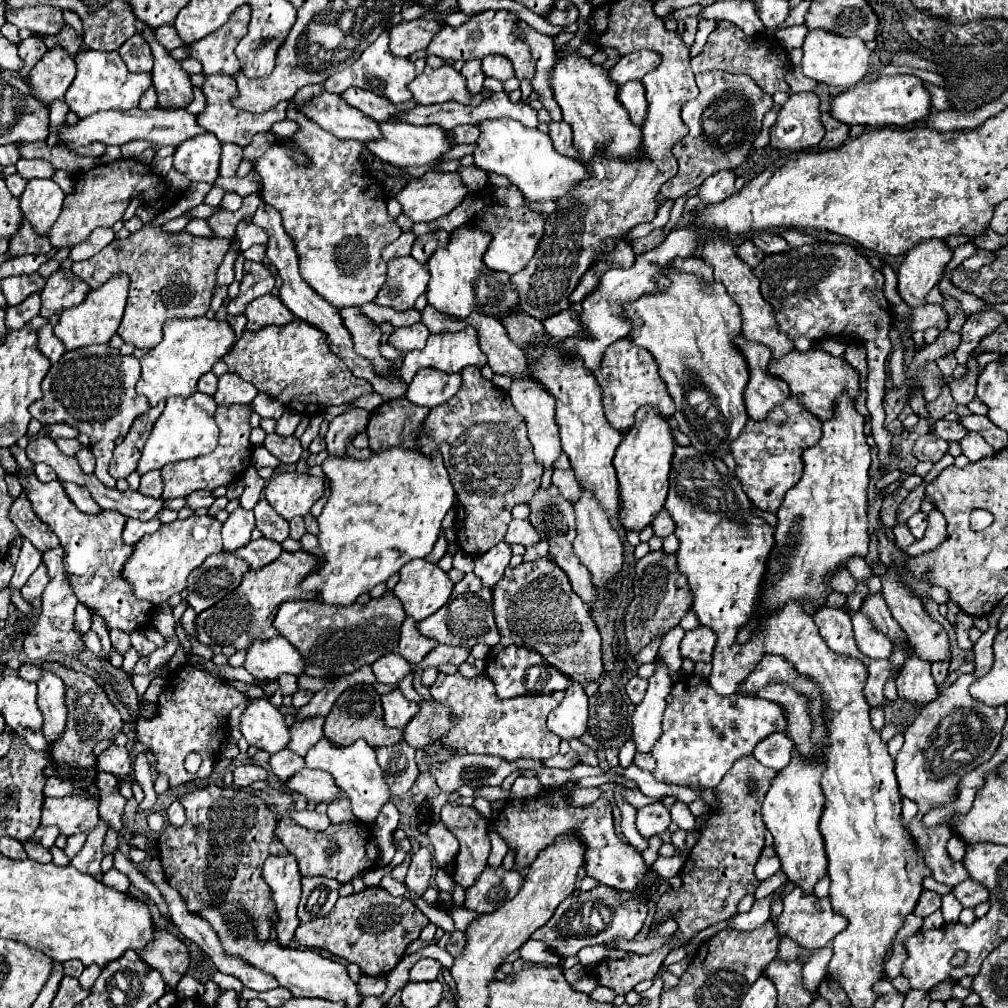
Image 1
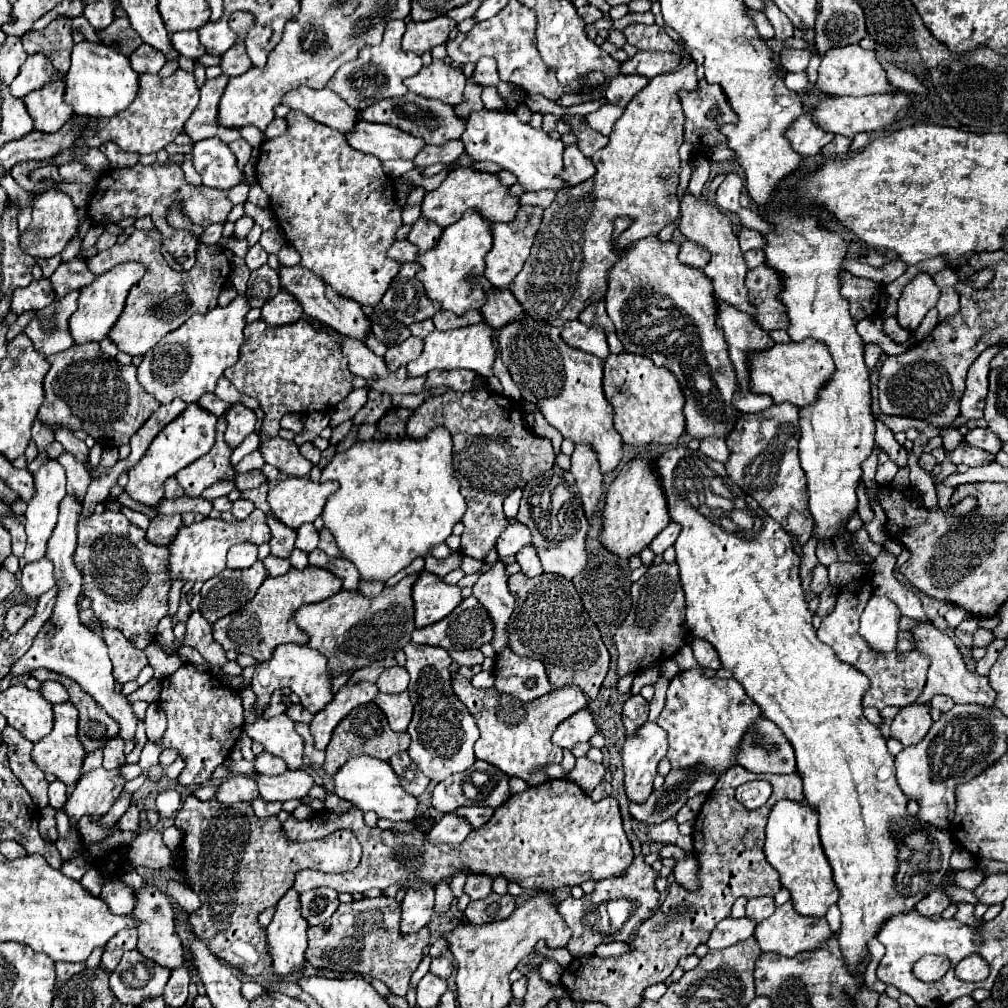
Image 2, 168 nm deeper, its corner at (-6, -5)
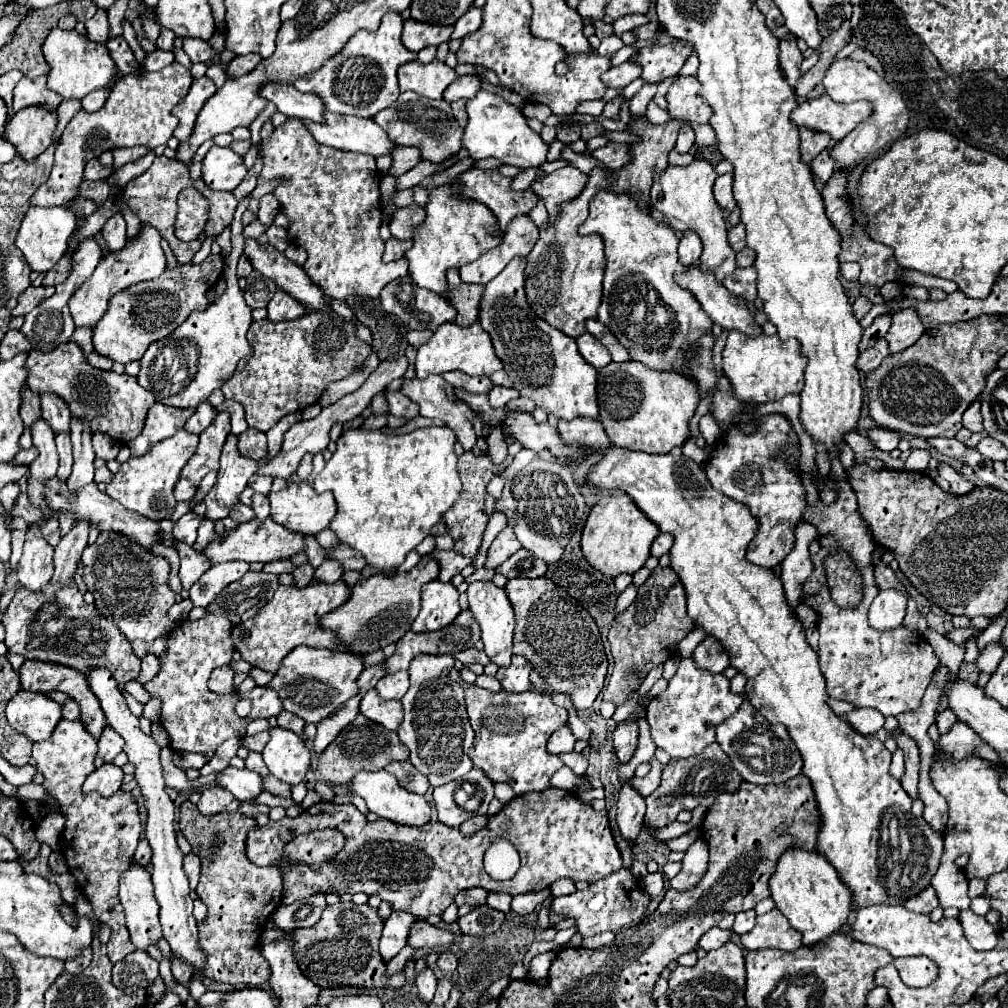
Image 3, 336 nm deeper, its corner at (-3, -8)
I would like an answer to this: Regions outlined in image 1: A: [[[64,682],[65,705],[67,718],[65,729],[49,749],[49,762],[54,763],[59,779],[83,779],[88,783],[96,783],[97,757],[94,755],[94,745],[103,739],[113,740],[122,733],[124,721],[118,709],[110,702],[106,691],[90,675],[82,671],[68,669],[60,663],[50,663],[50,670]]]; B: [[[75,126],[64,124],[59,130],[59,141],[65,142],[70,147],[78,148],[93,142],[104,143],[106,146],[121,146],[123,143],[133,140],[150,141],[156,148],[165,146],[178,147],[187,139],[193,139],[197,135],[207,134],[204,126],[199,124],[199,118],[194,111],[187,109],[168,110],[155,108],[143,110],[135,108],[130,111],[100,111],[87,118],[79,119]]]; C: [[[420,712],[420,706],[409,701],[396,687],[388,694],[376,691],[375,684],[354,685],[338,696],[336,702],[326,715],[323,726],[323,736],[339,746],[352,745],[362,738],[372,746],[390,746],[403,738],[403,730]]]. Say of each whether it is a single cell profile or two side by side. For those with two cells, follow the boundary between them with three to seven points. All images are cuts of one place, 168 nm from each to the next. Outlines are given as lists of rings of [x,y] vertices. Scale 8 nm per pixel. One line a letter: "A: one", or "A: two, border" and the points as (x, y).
A: one
B: one
C: two, border (381, 694), (380, 702), (384, 722), (390, 727), (397, 727), (402, 730)

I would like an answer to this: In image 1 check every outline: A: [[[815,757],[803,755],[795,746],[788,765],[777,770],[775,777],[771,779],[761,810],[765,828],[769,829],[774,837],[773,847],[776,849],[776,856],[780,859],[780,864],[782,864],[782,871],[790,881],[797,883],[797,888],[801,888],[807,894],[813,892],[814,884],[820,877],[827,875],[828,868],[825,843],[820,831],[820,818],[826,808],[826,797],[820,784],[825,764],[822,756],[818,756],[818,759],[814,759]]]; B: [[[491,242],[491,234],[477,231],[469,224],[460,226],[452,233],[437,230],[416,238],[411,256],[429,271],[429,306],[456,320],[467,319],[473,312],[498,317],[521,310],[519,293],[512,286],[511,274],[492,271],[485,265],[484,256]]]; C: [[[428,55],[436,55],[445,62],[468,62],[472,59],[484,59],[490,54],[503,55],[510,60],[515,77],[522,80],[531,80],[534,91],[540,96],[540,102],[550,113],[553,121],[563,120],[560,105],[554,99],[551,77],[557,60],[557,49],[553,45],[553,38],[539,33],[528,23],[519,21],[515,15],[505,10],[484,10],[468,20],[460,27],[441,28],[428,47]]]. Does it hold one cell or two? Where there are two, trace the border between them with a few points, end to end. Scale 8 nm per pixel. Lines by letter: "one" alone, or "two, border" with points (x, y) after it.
A: one
B: two, border (451, 233), (447, 243), (440, 246), (431, 255), (427, 261), (427, 267)
C: two, border (518, 20), (516, 27), (528, 48), (528, 55), (534, 66), (531, 80)

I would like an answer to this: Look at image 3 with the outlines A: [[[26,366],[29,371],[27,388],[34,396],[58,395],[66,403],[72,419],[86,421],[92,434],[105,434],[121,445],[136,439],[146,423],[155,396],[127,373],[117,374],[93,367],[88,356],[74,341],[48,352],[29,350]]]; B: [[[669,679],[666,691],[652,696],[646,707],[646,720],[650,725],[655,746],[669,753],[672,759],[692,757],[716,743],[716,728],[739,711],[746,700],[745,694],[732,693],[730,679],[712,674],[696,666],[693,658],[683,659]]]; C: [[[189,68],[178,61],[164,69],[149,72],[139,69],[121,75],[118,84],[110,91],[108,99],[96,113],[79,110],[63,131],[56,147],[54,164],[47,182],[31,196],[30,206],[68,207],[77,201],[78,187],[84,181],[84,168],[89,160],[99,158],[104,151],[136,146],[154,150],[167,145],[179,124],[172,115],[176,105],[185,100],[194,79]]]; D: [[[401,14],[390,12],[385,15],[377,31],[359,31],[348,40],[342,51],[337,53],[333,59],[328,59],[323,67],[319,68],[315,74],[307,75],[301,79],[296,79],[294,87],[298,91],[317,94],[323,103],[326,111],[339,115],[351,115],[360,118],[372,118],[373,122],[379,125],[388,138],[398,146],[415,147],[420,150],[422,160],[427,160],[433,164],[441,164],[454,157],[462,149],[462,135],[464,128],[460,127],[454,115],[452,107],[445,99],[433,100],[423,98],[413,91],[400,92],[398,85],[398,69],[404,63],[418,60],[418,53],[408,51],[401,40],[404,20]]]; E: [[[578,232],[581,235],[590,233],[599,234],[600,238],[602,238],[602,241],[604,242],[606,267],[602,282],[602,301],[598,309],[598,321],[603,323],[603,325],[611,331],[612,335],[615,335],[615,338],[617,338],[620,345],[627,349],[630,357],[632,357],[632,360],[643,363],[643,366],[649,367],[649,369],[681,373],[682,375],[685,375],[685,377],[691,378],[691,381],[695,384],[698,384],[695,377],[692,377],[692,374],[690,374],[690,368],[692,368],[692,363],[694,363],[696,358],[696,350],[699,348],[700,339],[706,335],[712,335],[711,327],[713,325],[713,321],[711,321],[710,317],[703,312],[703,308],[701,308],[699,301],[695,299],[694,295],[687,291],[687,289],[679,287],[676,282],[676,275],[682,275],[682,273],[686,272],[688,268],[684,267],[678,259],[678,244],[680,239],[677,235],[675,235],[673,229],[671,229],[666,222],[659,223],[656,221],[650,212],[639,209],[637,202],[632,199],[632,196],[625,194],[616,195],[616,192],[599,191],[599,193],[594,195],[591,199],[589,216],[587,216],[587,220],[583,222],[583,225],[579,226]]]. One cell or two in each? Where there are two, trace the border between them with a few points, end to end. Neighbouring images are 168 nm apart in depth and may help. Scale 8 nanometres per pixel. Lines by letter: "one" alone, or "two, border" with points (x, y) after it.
A: one
B: one
C: one
D: two, border (400, 92), (390, 106), (386, 106), (372, 118)
E: one

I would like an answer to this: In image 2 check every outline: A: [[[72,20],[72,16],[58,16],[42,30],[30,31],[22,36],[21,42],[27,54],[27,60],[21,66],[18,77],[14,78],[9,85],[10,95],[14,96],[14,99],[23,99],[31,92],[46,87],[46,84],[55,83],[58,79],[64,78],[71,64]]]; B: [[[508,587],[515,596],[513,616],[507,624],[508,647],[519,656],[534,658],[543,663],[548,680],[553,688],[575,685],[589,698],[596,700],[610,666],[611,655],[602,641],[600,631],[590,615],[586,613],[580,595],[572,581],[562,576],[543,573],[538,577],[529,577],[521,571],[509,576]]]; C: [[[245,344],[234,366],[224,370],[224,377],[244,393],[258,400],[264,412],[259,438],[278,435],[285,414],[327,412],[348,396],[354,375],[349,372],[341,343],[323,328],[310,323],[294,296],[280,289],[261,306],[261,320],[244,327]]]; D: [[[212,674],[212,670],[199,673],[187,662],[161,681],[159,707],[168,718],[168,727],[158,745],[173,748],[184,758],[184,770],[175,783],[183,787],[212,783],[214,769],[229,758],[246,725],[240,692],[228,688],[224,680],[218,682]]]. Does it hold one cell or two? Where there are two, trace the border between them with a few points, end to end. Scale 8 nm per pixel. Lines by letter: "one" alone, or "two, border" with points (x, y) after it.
A: two, border (27, 55), (42, 54), (64, 75)
B: one
C: two, border (304, 316), (292, 323), (283, 325), (271, 325), (263, 319), (261, 320)
D: one

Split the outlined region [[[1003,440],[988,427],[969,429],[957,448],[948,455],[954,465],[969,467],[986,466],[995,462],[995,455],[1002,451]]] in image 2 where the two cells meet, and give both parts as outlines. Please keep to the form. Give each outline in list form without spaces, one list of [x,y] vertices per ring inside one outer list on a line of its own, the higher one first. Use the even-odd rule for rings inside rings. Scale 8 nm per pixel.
[[[988,427],[969,429],[963,439],[966,443],[974,445],[977,448],[982,448],[982,450],[990,454],[996,455],[1002,451],[1003,440],[996,433],[990,431]]]
[[[961,440],[957,448],[948,455],[954,465],[965,464],[969,467],[986,466],[995,462],[995,455],[982,450],[982,448],[974,447]]]

